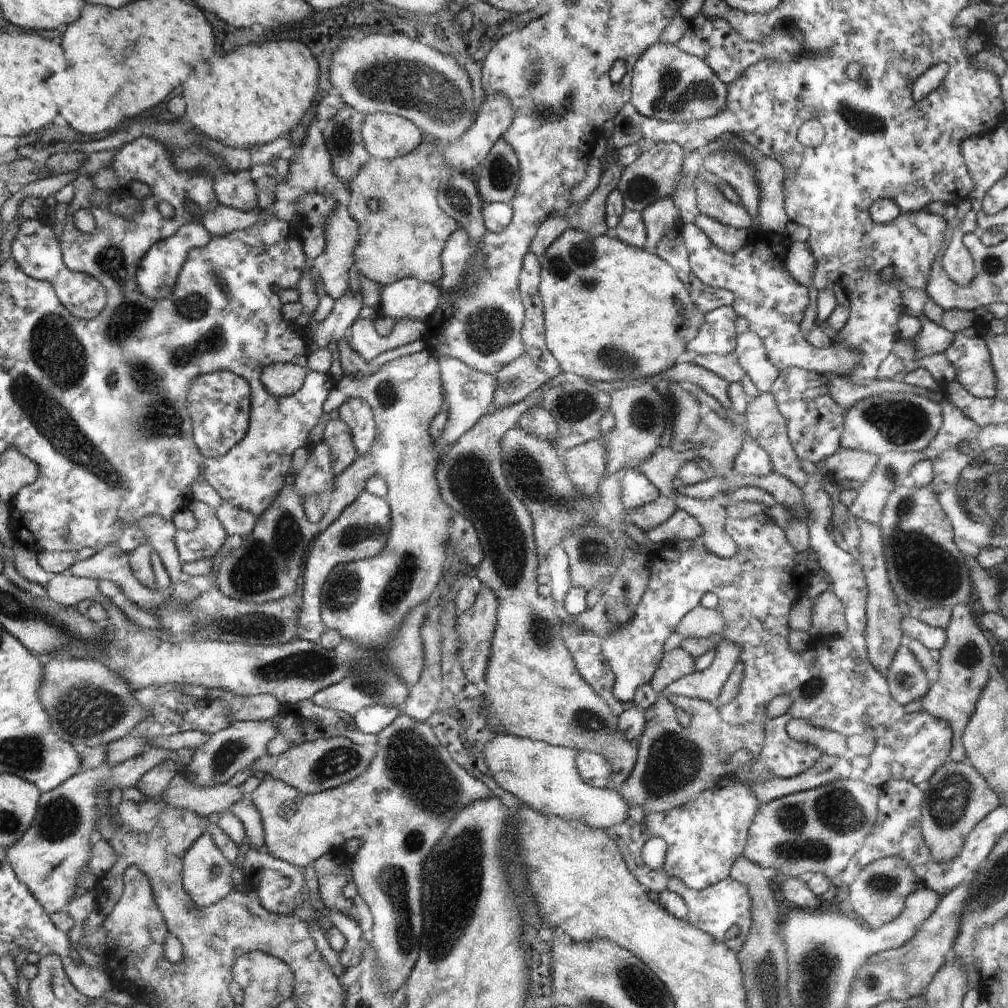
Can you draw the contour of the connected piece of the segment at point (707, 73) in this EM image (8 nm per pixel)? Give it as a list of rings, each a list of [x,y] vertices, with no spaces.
[[[656,43],[647,48],[633,66],[630,104],[644,117],[661,121],[691,123],[715,115],[727,99],[727,86],[698,55],[684,52],[677,45]]]

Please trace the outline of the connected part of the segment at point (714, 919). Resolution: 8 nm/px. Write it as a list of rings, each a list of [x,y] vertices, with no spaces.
[[[669,877],[667,889],[685,900],[688,909],[686,920],[692,926],[710,934],[717,943],[724,943],[732,952],[737,953],[742,948],[753,923],[752,899],[744,884],[728,878],[697,891],[688,888],[679,878]]]

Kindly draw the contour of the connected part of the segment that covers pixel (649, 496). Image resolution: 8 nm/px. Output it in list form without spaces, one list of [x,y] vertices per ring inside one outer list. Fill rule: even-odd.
[[[628,469],[621,478],[620,496],[626,509],[644,506],[656,500],[660,495],[652,482],[633,469]]]

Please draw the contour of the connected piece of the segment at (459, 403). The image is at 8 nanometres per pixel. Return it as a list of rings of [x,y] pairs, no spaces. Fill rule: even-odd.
[[[438,357],[438,361],[440,361],[441,380],[445,384],[449,417],[446,428],[443,430],[443,435],[437,443],[440,449],[445,449],[454,444],[462,434],[476,424],[476,421],[481,416],[491,410],[497,382],[493,375],[474,370],[466,366],[461,360]]]

